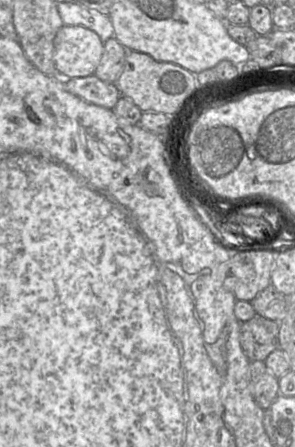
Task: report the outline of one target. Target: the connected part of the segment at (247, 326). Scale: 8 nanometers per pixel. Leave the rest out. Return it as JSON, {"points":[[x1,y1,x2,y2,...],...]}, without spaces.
{"points":[[255,314,240,324,240,345,252,361,265,361,268,355,279,348,279,321]]}

